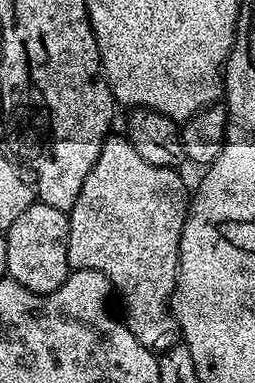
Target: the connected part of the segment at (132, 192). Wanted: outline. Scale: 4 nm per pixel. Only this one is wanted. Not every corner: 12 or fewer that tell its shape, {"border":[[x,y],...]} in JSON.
{"border":[[105,139],[69,211],[67,260],[101,270],[160,356],[190,195]]}

